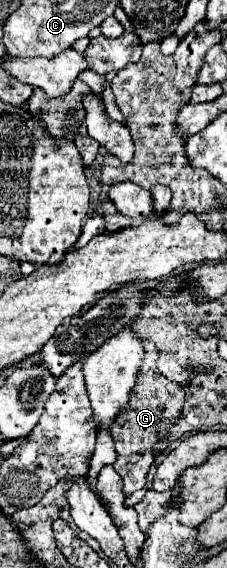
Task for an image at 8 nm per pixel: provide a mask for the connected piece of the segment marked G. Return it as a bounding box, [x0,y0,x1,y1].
[111,341,183,495]

